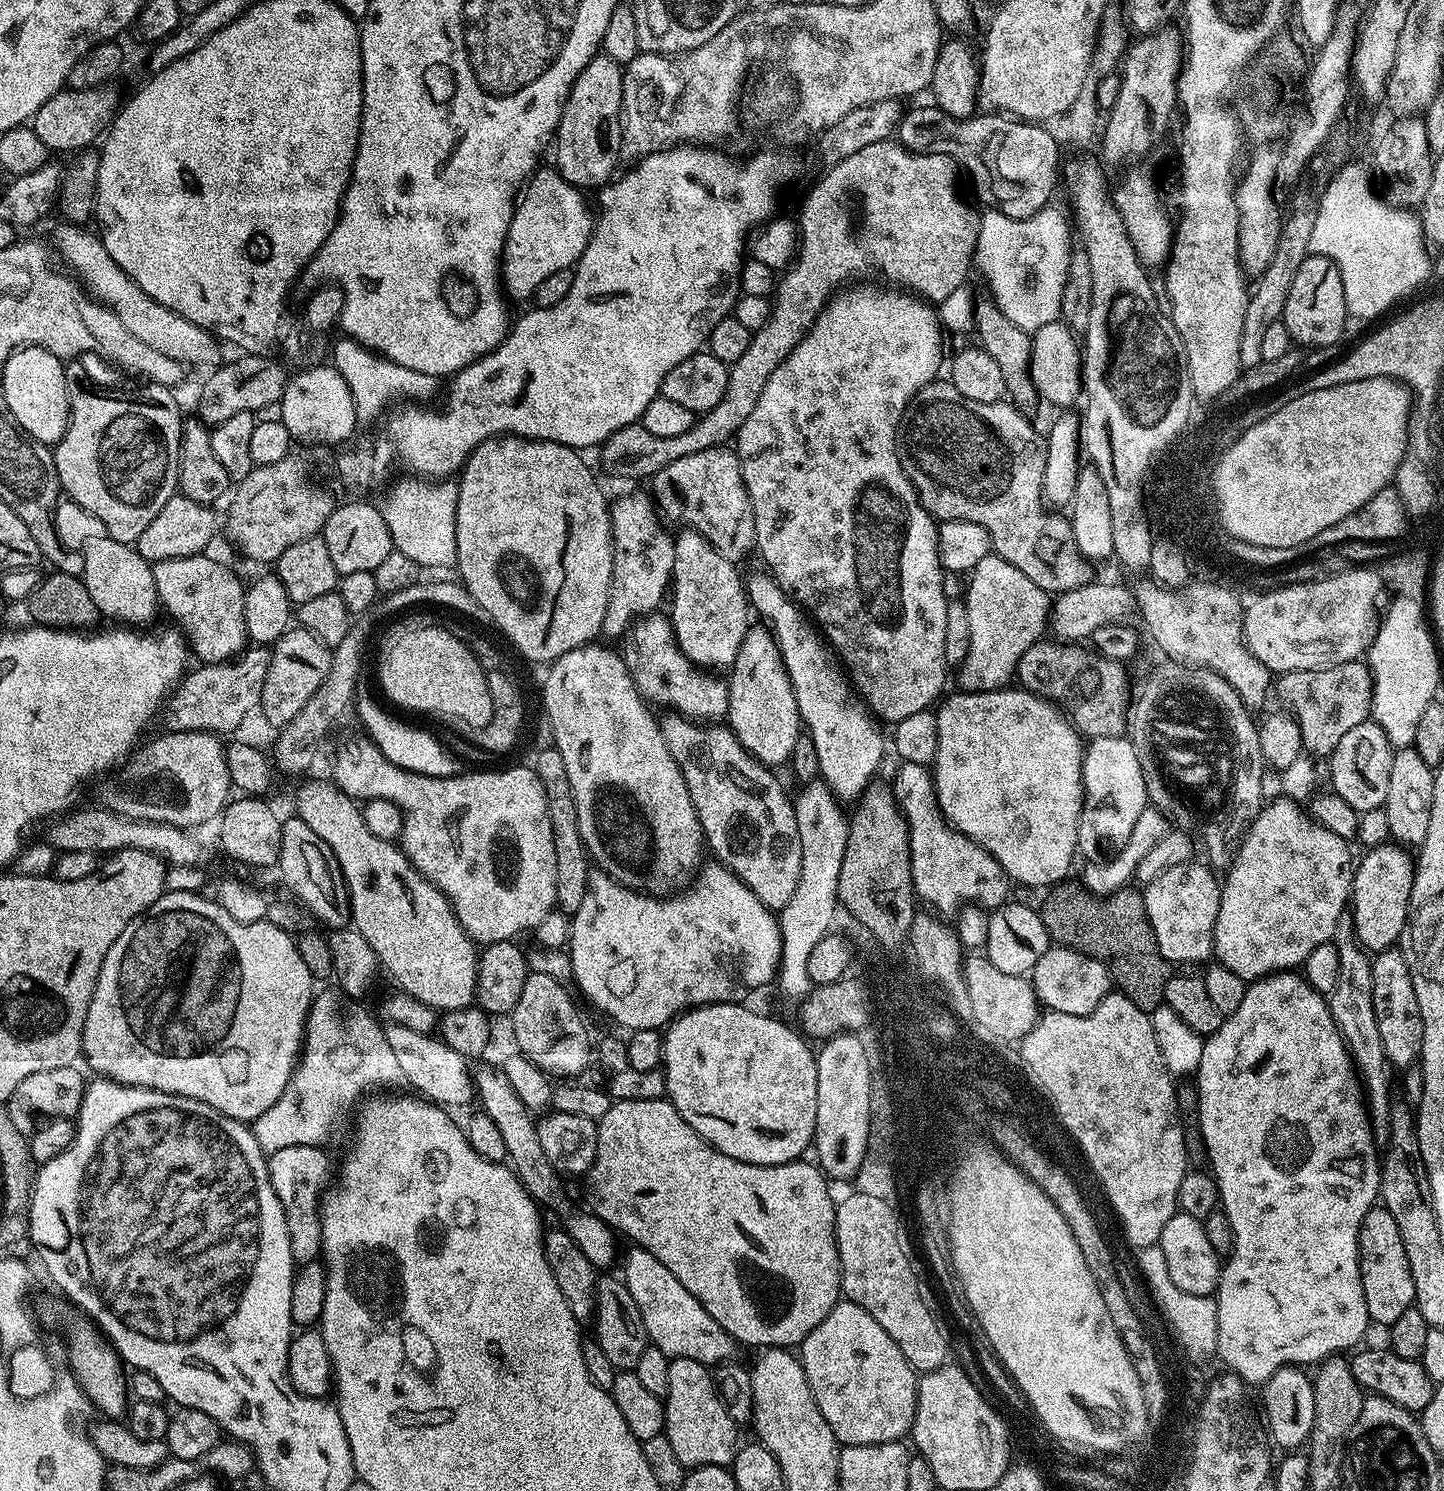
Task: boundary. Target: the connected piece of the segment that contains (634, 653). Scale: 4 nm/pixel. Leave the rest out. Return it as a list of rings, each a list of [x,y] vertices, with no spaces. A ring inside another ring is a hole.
[[[655,612],[641,617],[624,634],[620,644],[624,665],[641,696],[653,705],[672,706],[674,708],[671,709],[684,714],[692,711],[693,717],[727,717],[729,708],[727,681],[714,677],[717,675],[713,673],[703,672],[682,654],[681,648],[677,645],[671,619],[661,614]]]

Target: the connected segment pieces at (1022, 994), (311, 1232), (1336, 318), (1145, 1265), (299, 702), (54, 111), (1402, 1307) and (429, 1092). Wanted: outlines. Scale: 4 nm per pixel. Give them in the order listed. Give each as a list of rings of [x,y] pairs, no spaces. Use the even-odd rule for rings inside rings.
[[[972,954],[964,961],[964,981],[973,1006],[973,1018],[992,1036],[1000,1040],[1019,1042],[1034,1030],[1042,1015],[1042,1005],[1028,976],[1002,974],[998,966],[990,963],[987,955]]]
[[[286,1146],[268,1156],[270,1186],[274,1186],[278,1202],[282,1202],[286,1230],[290,1234],[290,1254],[300,1266],[313,1263],[321,1255],[320,1206],[334,1176],[334,1160],[332,1164],[331,1158],[324,1152],[327,1151],[320,1146]]]
[[[1311,254],[1305,258],[1290,284],[1282,319],[1286,330],[1290,330],[1290,338],[1297,345],[1328,348],[1343,338],[1344,327],[1350,323],[1350,317],[1342,286],[1342,274],[1334,261],[1325,256]]]
[[[1159,1245],[1141,1249],[1136,1256],[1136,1263],[1141,1277],[1145,1280],[1153,1303],[1162,1318],[1176,1330],[1179,1344],[1187,1358],[1194,1364],[1204,1364],[1216,1356],[1217,1348],[1217,1304],[1213,1297],[1187,1294],[1178,1289],[1170,1279],[1166,1265],[1166,1256]]]
[[[299,626],[289,627],[288,631],[282,634],[282,638],[278,638],[275,644],[271,645],[270,651],[272,657],[261,690],[259,711],[264,712],[265,718],[273,724],[273,729],[279,730],[286,722],[290,722],[296,717],[298,710],[302,710],[302,706],[306,706],[306,702],[310,702],[314,690],[318,690],[318,686],[322,686],[322,678],[326,678],[326,670],[330,670],[332,652],[329,645],[323,644],[317,636]]]
[[[112,86],[86,90],[65,87],[39,108],[30,121],[30,127],[34,130],[34,134],[38,134],[38,138],[42,138],[49,153],[75,154],[95,145],[101,139],[102,133],[111,125],[117,108],[116,92]]]
[[[1374,1206],[1368,1211],[1366,1218],[1362,1218],[1358,1250],[1368,1319],[1373,1325],[1391,1326],[1406,1309],[1413,1307],[1416,1295],[1410,1262],[1406,1258],[1406,1246],[1402,1246],[1402,1234],[1398,1234],[1398,1225],[1394,1223],[1394,1214],[1390,1214],[1390,1210]]]
[[[388,1022],[383,1025],[383,1030],[386,1042],[392,1048],[402,1070],[400,1079],[413,1088],[409,1088],[413,1093],[448,1110],[473,1103],[474,1076],[470,1068],[468,1072],[469,1061],[462,1054],[458,1054],[458,1050],[450,1050],[450,1046],[446,1046],[435,1035],[418,1033],[407,1026]]]

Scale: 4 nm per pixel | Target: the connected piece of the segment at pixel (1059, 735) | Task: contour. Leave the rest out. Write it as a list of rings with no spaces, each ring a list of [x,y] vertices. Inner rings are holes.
[[[1005,686],[994,692],[965,692],[956,690],[956,693],[945,699],[935,709],[938,722],[938,750],[934,761],[934,783],[936,786],[936,805],[944,815],[945,820],[957,828],[966,838],[970,838],[978,846],[982,846],[1006,870],[1008,879],[1017,885],[1030,887],[1048,887],[1067,881],[1068,871],[1072,868],[1072,859],[1077,859],[1078,826],[1080,815],[1084,809],[1084,750],[1085,741],[1075,724],[1052,701],[1026,692],[1019,686]]]

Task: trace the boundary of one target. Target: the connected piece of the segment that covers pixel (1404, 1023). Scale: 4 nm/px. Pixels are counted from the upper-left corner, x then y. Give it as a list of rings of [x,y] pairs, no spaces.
[[[1398,950],[1375,953],[1374,959],[1372,960],[1372,972],[1374,982],[1374,1018],[1378,1018],[1378,1034],[1382,1034],[1382,1050],[1386,1050],[1386,1058],[1393,1069],[1403,1070],[1419,1061],[1422,1034],[1424,1033],[1422,1030],[1422,1010],[1418,1010],[1418,998],[1414,998],[1414,982],[1410,982],[1410,970],[1406,966],[1404,956]]]

